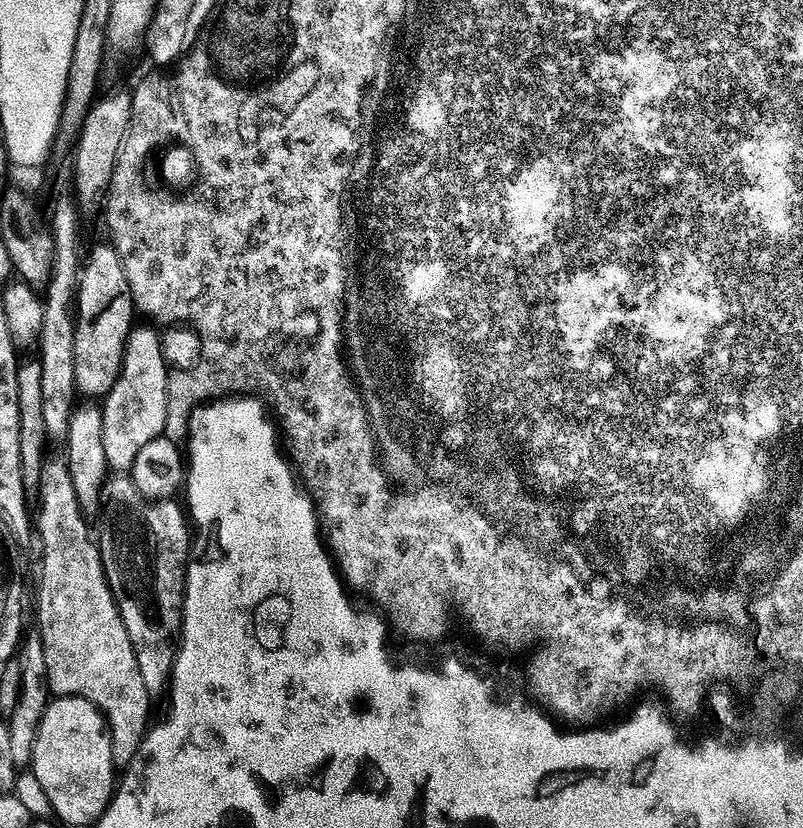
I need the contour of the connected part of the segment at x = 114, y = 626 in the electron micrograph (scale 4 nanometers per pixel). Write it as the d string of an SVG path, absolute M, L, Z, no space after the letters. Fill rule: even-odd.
M49 455L45 459L44 464L40 467L40 486L38 495L40 495L40 513L34 516L34 532L40 535L40 585L36 588L36 620L35 623L40 629L40 637L42 638L42 650L46 654L46 674L48 675L48 690L53 697L57 696L81 696L91 702L99 712L104 713L104 719L108 722L108 733L112 739L112 762L116 766L127 766L137 752L140 751L140 743L144 740L144 733L150 727L150 719L148 720L148 703L150 697L146 690L146 685L142 682L142 673L138 670L138 658L134 646L130 642L130 634L126 634L126 626L120 617L118 606L112 597L112 591L108 585L108 579L104 577L104 567L100 561L100 550L97 541L88 533L88 524L85 513L80 507L78 498L74 492L74 482L70 476L67 459L63 455Z

